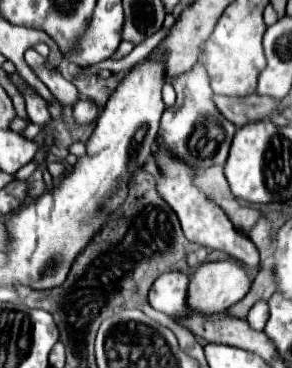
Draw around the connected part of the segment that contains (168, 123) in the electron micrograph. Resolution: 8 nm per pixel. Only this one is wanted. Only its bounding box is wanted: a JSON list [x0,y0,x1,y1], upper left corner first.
[161,61,237,169]

